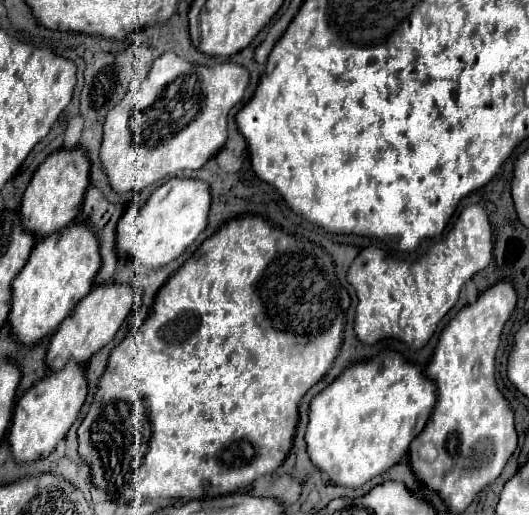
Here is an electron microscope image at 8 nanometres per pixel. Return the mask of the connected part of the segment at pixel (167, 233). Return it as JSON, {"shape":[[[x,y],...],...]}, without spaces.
{"shape":[[[169,178],[161,184],[149,200],[141,206],[139,216],[127,230],[117,232],[117,252],[123,256],[127,252],[145,268],[161,268],[171,260],[177,260],[187,246],[205,230],[207,214],[211,206],[209,186],[195,178]]]}

